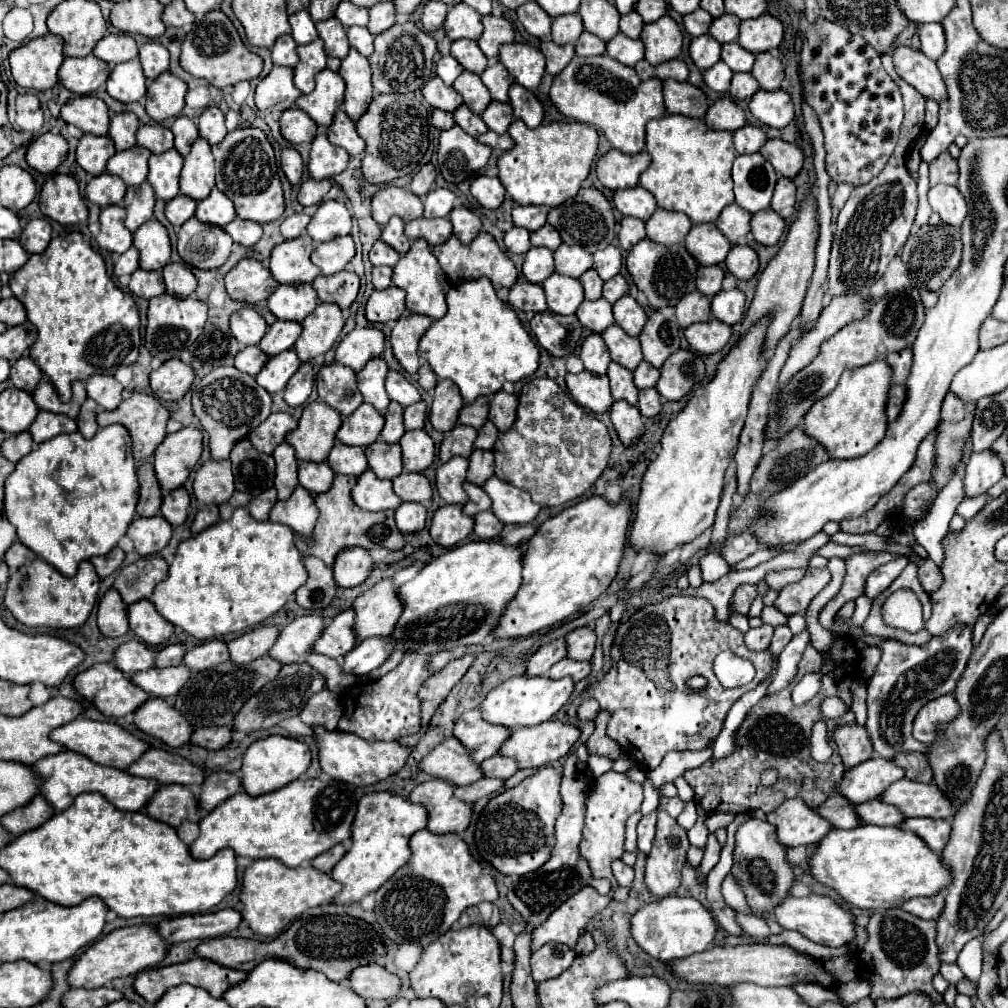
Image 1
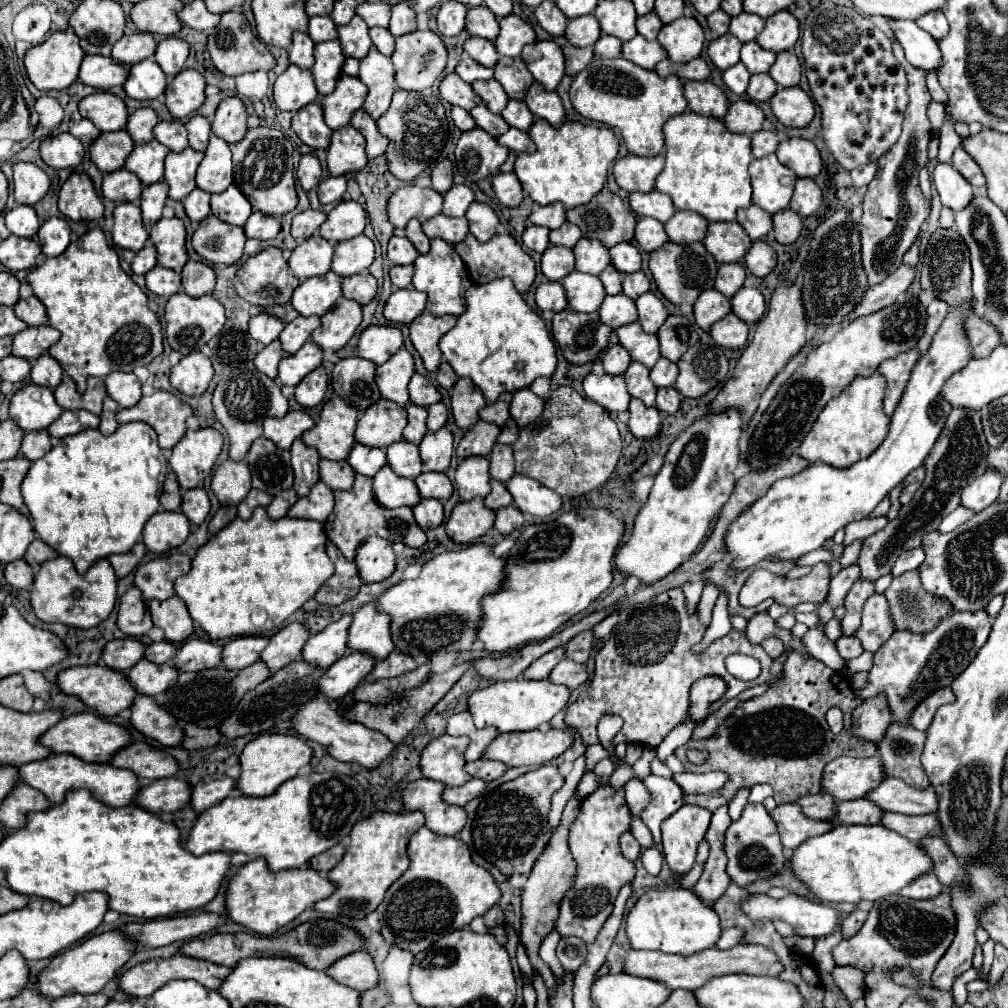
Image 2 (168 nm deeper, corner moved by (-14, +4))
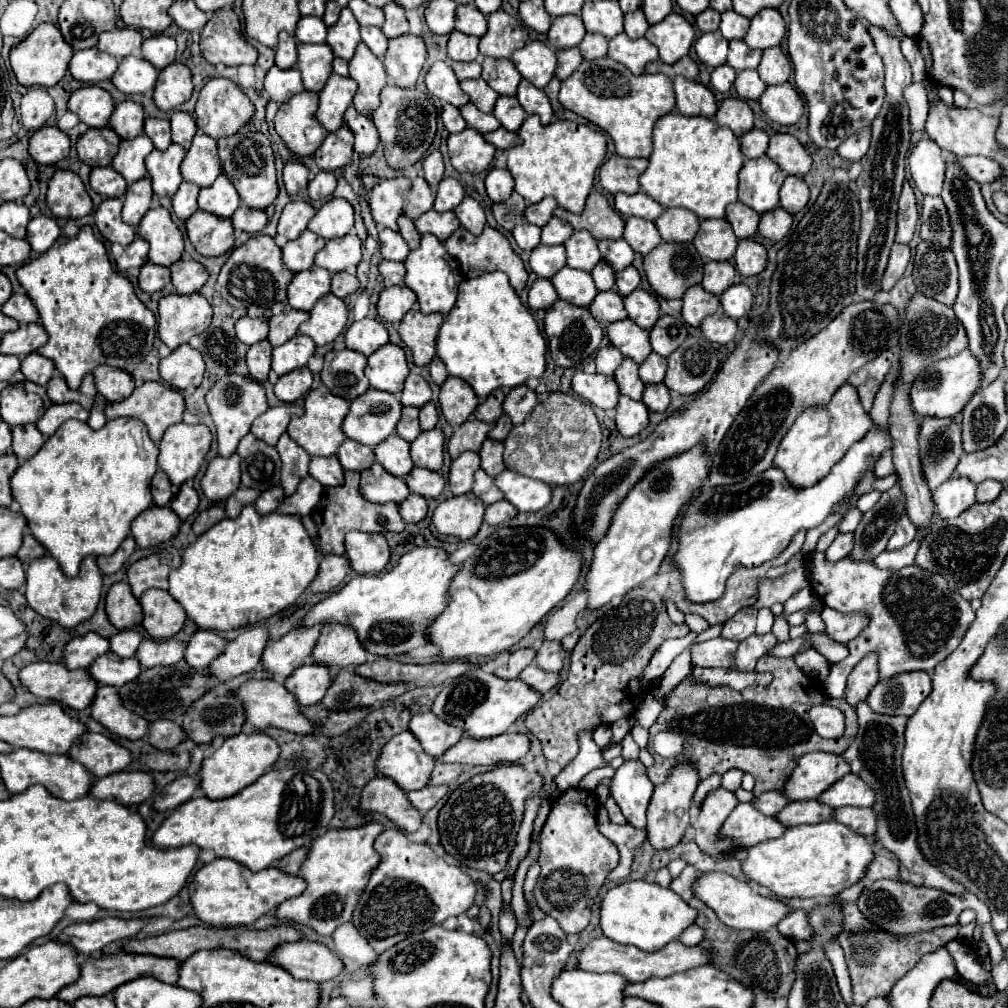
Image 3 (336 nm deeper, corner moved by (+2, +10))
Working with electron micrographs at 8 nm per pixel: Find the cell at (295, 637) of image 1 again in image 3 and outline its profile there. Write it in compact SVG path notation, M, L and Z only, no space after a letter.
M264 627L246 629L228 643L228 649L224 649L224 653L216 661L212 661L208 673L216 673L220 681L226 681L260 667L262 653L268 641L268 631Z

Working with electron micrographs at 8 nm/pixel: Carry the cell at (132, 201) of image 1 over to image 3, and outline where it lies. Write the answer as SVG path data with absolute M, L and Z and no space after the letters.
M148 177L132 183L126 189L122 219L128 225L136 227L138 221L144 217L144 213L150 209L150 199L152 199L152 187L150 187L150 179Z

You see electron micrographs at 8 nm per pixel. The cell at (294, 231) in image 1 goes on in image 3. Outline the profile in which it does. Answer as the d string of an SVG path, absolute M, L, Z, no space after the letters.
M290 201L278 221L278 233L286 239L296 239L308 225L308 221L314 217L316 209L306 201Z

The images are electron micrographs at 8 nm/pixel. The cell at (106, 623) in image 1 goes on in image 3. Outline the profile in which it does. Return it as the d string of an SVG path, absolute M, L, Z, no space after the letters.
M126 581L114 583L110 587L110 591L106 595L106 613L108 613L110 623L120 631L140 625L142 609Z

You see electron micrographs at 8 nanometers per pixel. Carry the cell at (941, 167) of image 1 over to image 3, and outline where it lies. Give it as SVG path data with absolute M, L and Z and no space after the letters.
M950 157L968 177L972 177L978 183L994 181L996 175L1000 175L1000 165L986 157Z

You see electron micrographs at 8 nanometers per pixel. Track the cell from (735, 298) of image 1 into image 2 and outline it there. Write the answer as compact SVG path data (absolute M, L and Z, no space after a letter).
M742 287L734 297L732 297L732 311L746 321L748 325L758 323L758 319L764 317L766 311L766 303L764 303L764 295L758 289L748 289Z

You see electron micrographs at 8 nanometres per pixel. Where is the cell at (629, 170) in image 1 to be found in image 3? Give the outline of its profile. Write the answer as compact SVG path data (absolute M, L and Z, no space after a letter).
M612 155L602 163L598 171L600 185L610 193L636 193L640 189L638 177L646 169L648 159L624 159L620 155Z

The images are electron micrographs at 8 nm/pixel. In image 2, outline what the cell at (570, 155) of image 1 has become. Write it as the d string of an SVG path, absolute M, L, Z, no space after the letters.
M536 119L528 135L538 149L534 153L520 153L514 173L518 175L526 195L530 195L538 205L560 201L566 209L572 209L590 203L590 199L602 191L608 167L620 149L612 129L598 125L564 123L560 129L554 129L548 121Z

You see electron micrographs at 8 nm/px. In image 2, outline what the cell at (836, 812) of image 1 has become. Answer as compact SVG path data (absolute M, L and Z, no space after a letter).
M828 793L806 795L806 797L800 797L796 803L802 807L804 815L810 815L814 819L828 819L836 805L836 801L828 797Z

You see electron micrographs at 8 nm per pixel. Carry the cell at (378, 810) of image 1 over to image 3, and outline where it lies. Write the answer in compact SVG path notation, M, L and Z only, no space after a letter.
M370 821L356 829L328 829L316 837L310 845L308 857L300 867L300 875L308 881L302 895L284 901L276 915L310 925L320 935L332 935L334 929L352 919L354 907L364 893L372 871L380 863L380 855L374 849L374 839L384 831L382 823Z

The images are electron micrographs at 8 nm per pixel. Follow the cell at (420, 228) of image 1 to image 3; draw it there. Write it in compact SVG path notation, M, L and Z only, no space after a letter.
M434 209L422 213L422 217L414 221L414 225L416 225L416 229L418 229L420 235L432 233L432 235L436 235L440 241L446 241L446 239L460 227L460 223L458 223L458 219L456 219L456 215L454 215L452 211L438 213L438 211L434 211Z

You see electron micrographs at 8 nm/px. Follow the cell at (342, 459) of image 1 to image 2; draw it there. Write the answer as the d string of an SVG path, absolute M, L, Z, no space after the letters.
M356 443L350 451L348 463L352 465L352 469L356 473L366 475L366 477L374 477L386 465L386 451L384 449L372 449L372 447Z

